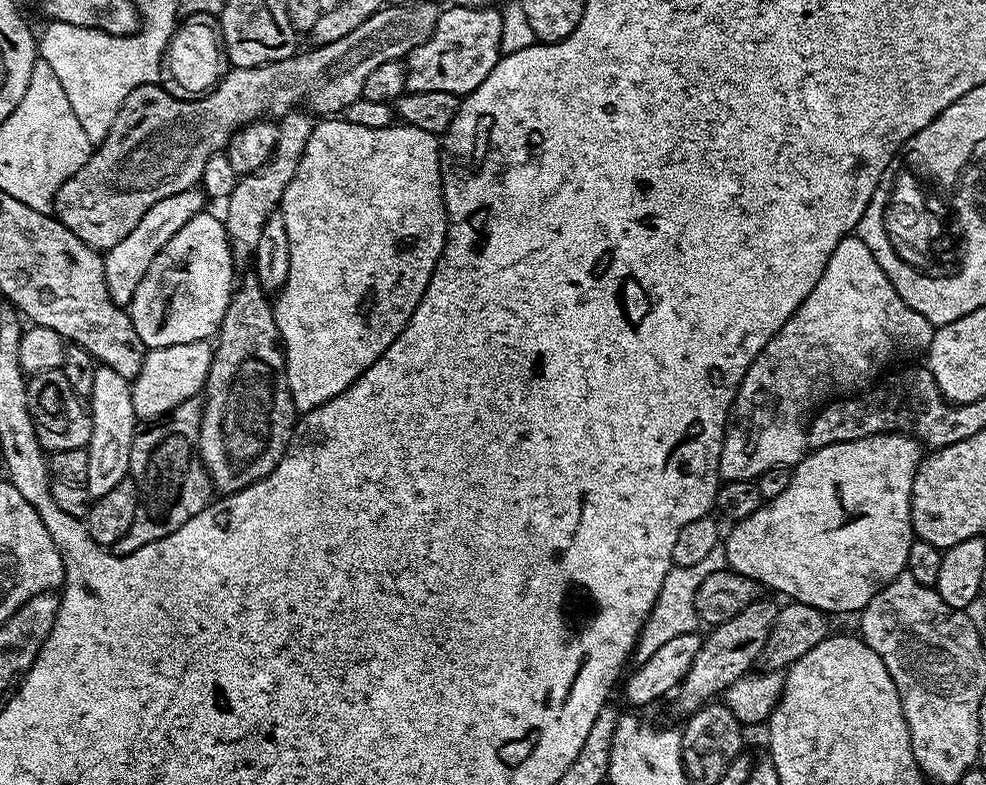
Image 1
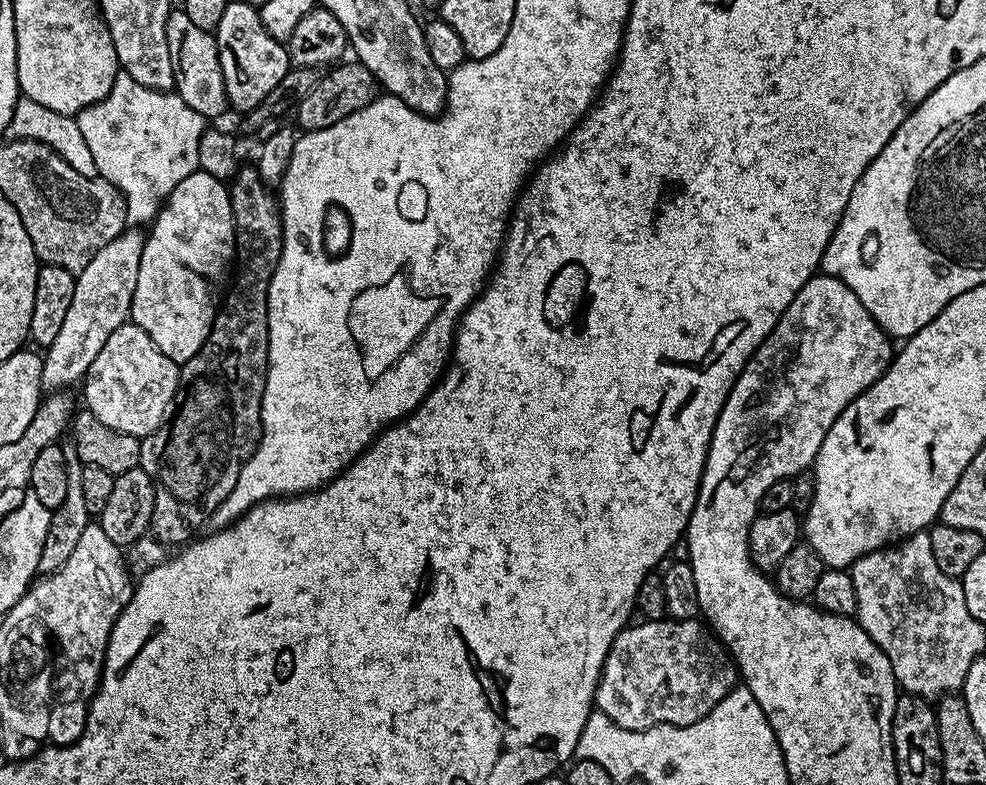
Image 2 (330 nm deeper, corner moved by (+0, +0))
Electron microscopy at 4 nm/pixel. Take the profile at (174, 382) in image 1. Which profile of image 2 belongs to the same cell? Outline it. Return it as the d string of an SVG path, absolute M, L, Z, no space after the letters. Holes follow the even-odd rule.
M125 322L106 338L106 346L102 346L90 366L86 384L92 387L92 396L96 399L86 404L87 411L102 418L106 426L114 426L114 430L143 438L152 435L166 419L180 386L180 369L150 342L146 330Z

